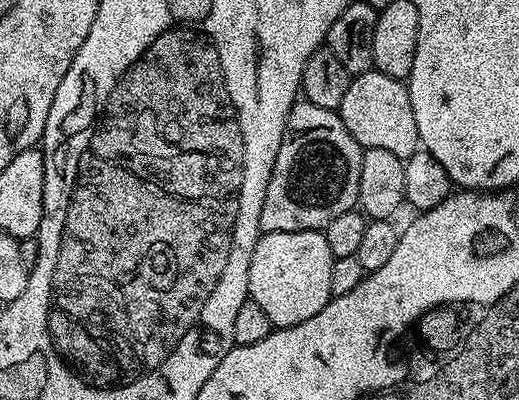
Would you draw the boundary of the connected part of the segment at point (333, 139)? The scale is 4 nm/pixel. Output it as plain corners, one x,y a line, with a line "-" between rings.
304,98
298,99
285,120
285,137
281,139
273,173
267,182
267,194
259,214
261,232
316,232
324,230
331,218
339,218
339,214
350,211
357,204
362,151
334,109
315,106

